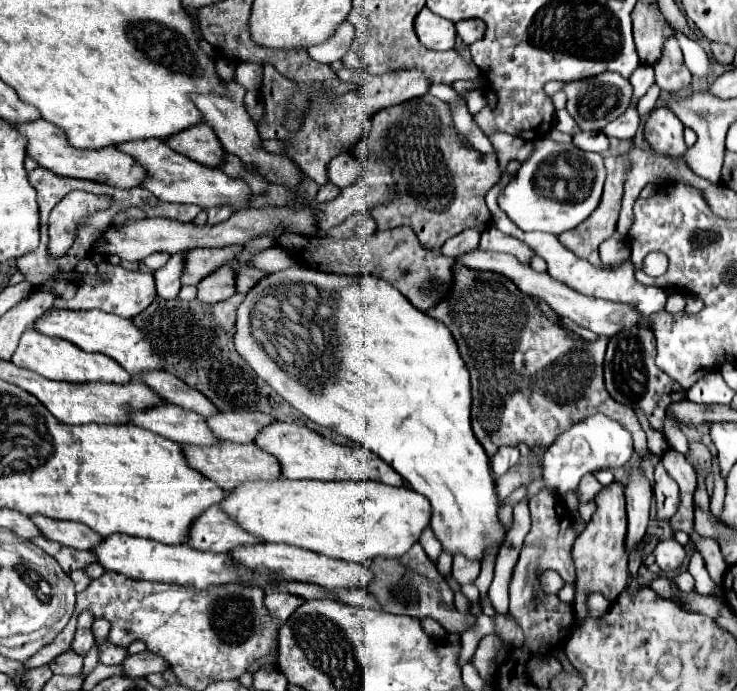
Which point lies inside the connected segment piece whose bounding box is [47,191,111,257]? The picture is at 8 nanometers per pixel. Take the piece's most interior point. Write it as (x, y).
(63, 220)

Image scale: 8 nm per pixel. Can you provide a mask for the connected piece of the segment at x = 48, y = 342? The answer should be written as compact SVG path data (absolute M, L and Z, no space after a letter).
M27 329L19 341L19 347L11 359L17 367L31 369L47 379L53 381L69 381L69 383L129 383L129 373L123 371L123 367L117 367L113 359L101 353L85 353L77 349L77 345L57 339L57 337L47 337L39 333L37 329Z

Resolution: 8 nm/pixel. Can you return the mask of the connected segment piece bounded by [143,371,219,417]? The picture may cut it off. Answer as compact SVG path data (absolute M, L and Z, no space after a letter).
M153 371L153 375L145 375L143 383L147 383L167 403L179 405L183 409L191 409L195 413L201 413L203 417L211 417L219 413L219 409L205 395L201 395L201 391L195 391L193 387L185 385L181 379L177 379L171 373Z

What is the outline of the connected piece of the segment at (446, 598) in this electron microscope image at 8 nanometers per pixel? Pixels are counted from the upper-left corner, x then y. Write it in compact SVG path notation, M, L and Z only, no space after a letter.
M415 543L401 559L373 559L369 567L375 573L375 581L373 585L369 585L369 591L377 597L381 609L417 619L433 617L449 633L461 633L475 625L475 619L471 621L471 617L465 617L455 609L453 591L449 589L447 581L437 573L435 563L431 563L419 543Z

